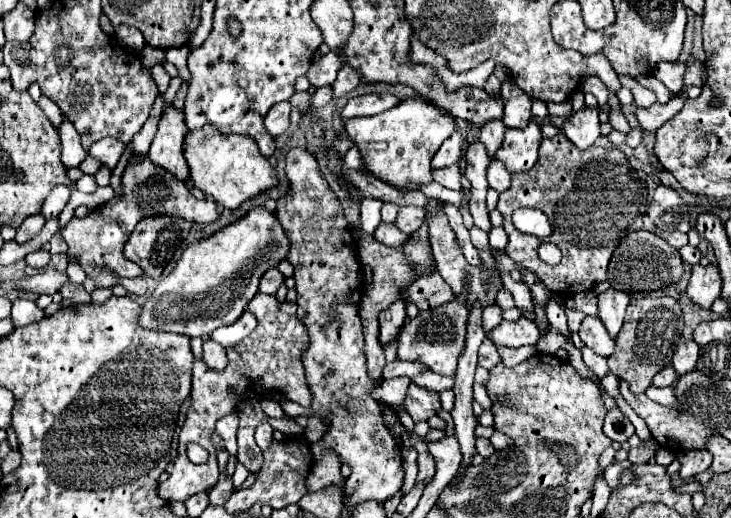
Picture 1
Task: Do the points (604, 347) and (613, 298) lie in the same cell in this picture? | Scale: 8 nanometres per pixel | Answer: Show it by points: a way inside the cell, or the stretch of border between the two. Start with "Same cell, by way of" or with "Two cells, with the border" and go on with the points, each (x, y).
Two cells, with the border (598, 316), (599, 319), (601, 319), (601, 321), (603, 322), (604, 328), (609, 332), (609, 335), (612, 338), (614, 338)

